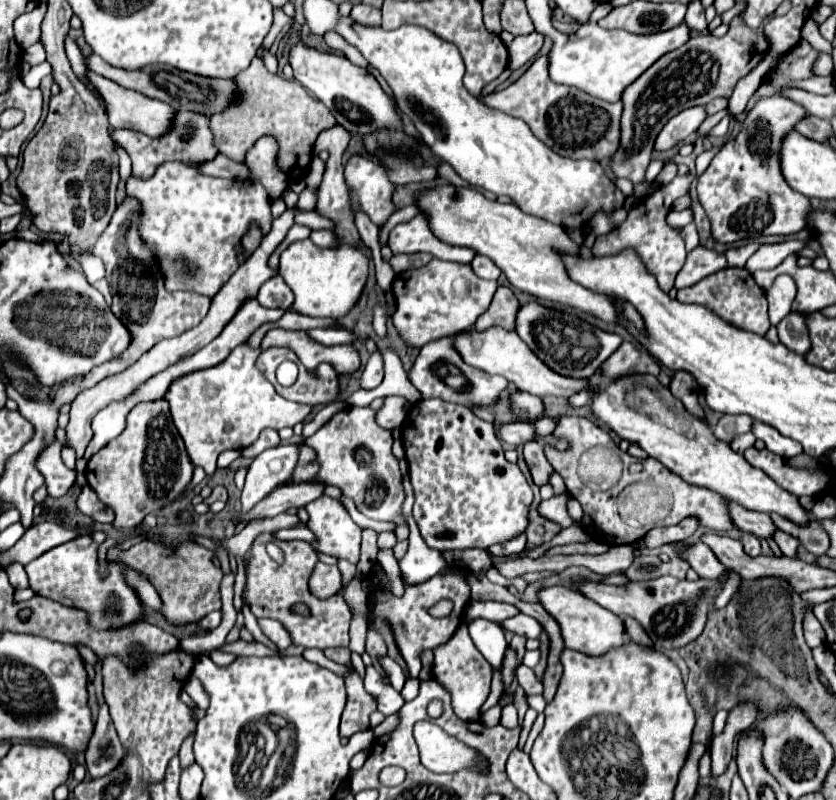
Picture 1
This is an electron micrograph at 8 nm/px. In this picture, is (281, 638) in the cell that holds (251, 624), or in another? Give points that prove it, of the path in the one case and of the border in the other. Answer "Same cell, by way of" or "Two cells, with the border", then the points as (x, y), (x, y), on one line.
Two cells, with the border (258, 619), (257, 622), (262, 632), (280, 650)

